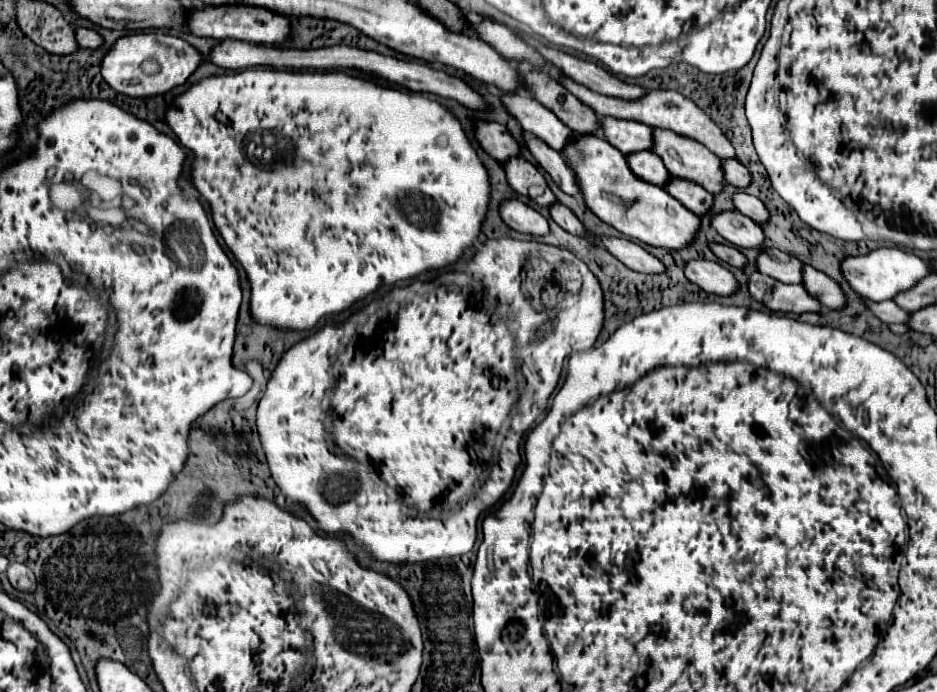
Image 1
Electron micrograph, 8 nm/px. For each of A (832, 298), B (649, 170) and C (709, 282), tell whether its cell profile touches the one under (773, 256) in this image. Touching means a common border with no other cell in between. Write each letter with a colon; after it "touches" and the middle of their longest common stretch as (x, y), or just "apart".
A: touches (802, 273)
B: apart
C: apart

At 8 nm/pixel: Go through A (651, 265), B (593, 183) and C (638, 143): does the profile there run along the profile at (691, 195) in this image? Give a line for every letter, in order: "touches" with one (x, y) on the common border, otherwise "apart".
A: apart
B: touches (681, 203)
C: apart

